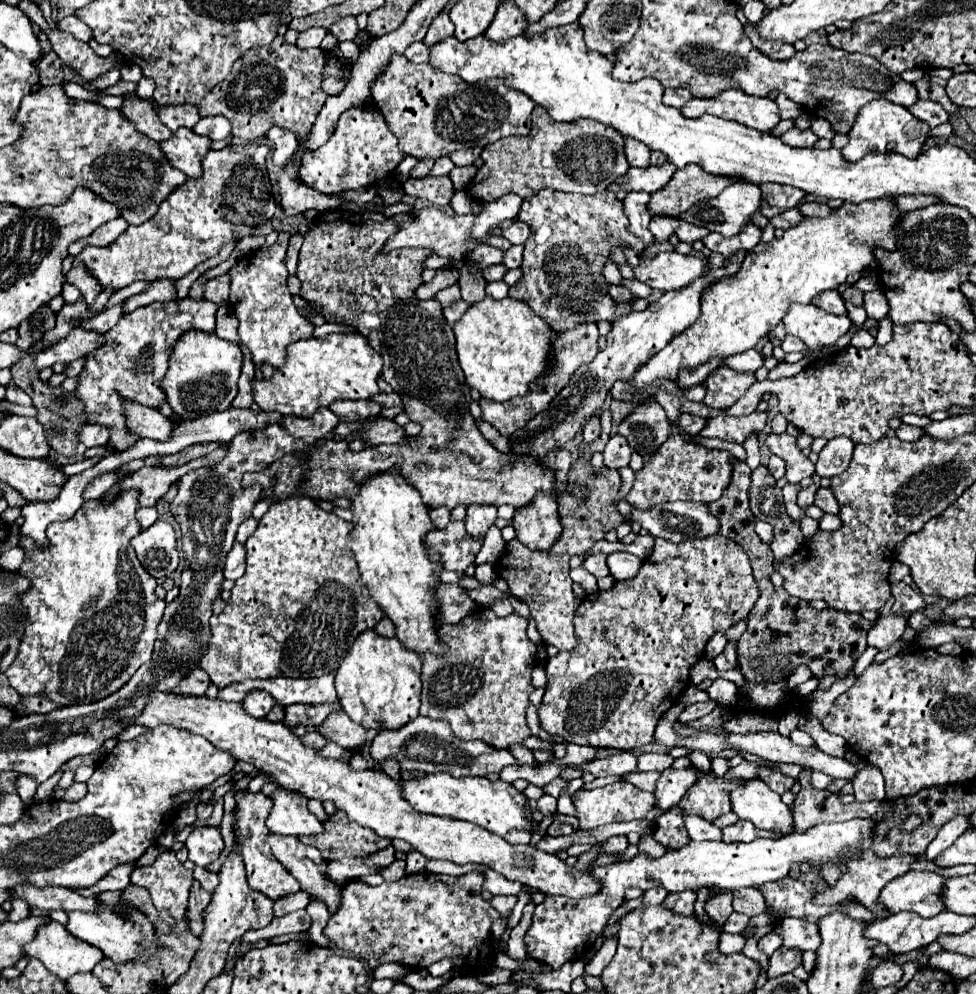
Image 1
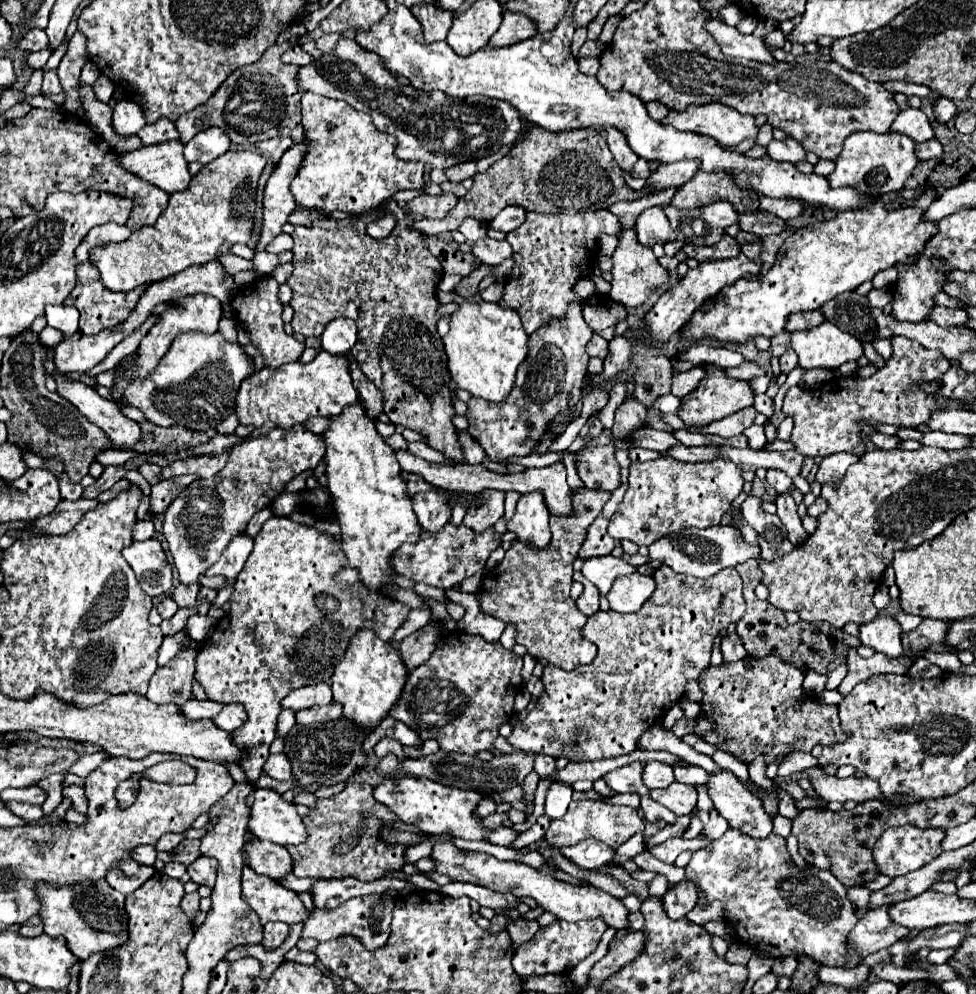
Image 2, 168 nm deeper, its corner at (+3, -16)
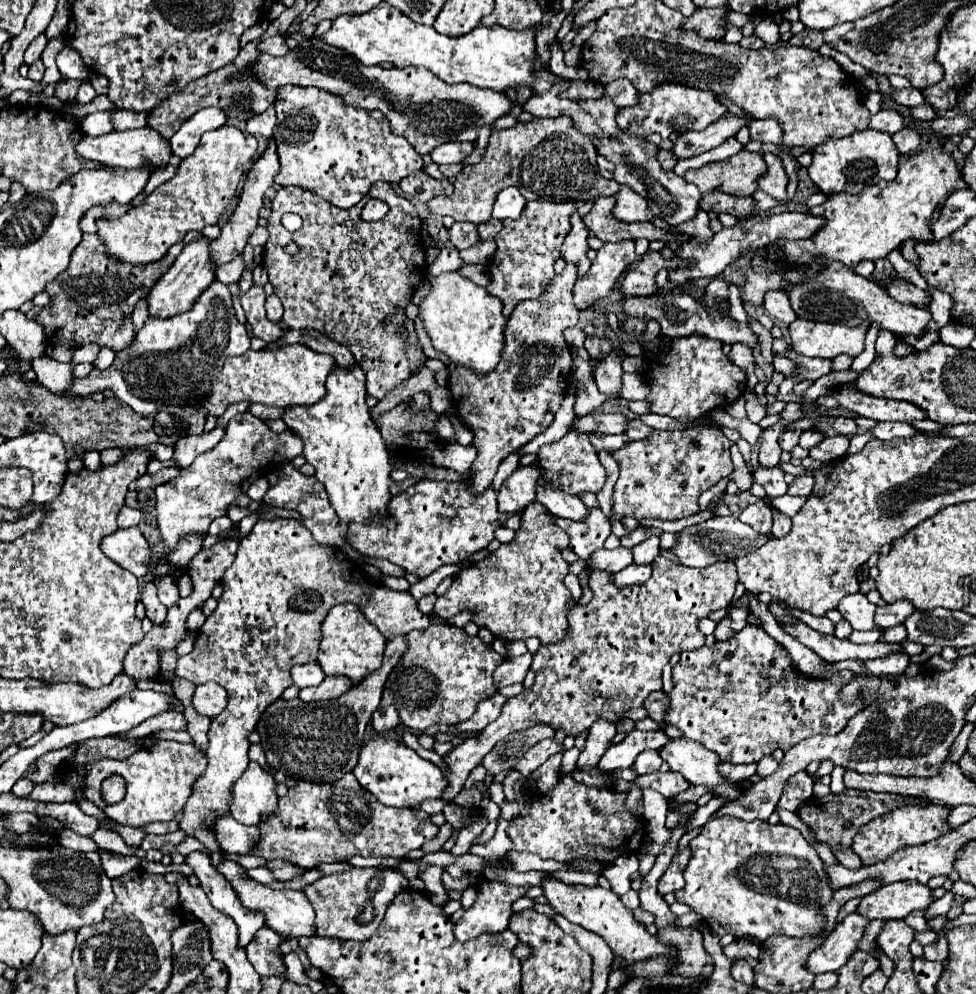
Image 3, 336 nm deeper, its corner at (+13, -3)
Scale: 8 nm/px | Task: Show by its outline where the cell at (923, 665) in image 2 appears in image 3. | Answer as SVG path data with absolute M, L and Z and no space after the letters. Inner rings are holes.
M899 653L899 655L889 655L887 659L873 659L871 663L865 663L865 667L873 673L873 675L903 675L903 671L909 665L909 655L907 653Z

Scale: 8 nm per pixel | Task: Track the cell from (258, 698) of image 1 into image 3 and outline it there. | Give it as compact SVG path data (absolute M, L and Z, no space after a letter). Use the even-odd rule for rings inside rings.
M203 683L195 687L191 703L199 715L213 719L227 705L227 691L217 683Z

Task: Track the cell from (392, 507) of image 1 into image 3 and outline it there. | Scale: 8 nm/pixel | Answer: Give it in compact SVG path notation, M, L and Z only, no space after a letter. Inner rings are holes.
M333 367L333 371L327 377L327 395L317 401L315 405L299 405L299 407L287 407L283 411L283 421L295 435L303 441L303 455L309 465L315 467L315 477L319 483L325 485L331 505L339 513L343 521L367 521L371 517L387 517L387 503L391 499L389 485L393 481L389 479L391 463L389 463L389 451L383 443L383 437L379 435L379 429L375 429L375 423L371 419L371 409L365 403L365 373L359 367L343 369Z

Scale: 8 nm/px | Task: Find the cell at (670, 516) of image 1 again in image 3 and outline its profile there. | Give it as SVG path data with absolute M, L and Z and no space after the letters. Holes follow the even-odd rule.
M733 515L727 517L711 517L699 525L691 525L679 533L679 543L673 549L673 555L681 559L687 567L709 567L717 561L735 561L737 557L743 557L755 549L759 549L763 543L767 543L767 535L759 535L757 531L749 529L749 525L741 523Z

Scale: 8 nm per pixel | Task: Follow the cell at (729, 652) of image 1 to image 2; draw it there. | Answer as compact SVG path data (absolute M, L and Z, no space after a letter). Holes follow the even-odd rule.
M729 634L729 636L723 638L723 642L721 642L721 654L723 654L723 662L725 664L743 660L747 656L747 652L745 652L745 648L741 644L741 638L737 634Z

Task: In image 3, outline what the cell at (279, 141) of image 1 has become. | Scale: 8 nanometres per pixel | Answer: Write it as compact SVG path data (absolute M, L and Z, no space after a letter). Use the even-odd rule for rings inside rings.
M267 107L267 111L259 113L259 115L253 115L249 121L247 121L247 131L255 137L265 137L269 139L271 133L273 133L273 127L275 127L275 109L273 107Z

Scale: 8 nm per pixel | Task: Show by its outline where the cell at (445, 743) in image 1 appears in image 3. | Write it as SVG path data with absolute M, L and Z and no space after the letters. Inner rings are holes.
M539 723L535 727L529 727L527 731L517 731L507 735L507 739L499 741L491 753L485 755L483 759L483 767L491 773L499 773L499 771L507 771L513 769L515 763L539 741L543 739L551 739L555 737L555 729L551 725Z

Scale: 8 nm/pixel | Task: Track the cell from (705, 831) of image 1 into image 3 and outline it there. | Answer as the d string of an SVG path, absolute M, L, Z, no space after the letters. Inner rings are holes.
M633 729L631 733L627 733L627 737L617 743L617 745L611 745L605 755L601 757L599 761L599 769L603 773L609 773L609 771L615 771L615 769L625 769L625 767L631 767L635 757L645 751L647 747L663 747L663 743L667 743L669 737L657 729L657 731L637 731Z

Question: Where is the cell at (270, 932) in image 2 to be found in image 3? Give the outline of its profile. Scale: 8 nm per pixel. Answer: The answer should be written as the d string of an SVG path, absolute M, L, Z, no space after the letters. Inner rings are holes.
M263 927L263 931L259 931L259 935L255 935L255 939L245 947L251 965L261 977L285 975L285 963L279 945L279 935L275 935L275 931L271 931L269 927Z

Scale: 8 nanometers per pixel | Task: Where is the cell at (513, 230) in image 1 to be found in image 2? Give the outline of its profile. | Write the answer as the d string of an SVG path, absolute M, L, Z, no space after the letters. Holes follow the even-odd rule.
M485 238L485 240L475 242L473 254L475 254L483 264L501 264L503 260L507 260L507 258L513 256L513 248L511 248L511 244L507 244L507 240Z

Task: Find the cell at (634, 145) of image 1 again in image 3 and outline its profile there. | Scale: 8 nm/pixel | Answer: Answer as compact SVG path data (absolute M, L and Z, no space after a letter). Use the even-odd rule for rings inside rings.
M603 95L601 99L585 99L579 101L579 107L583 111L587 111L589 115L595 117L595 121L599 123L599 127L607 133L607 135L619 135L619 127L615 127L615 115L617 115L617 107L615 103Z

